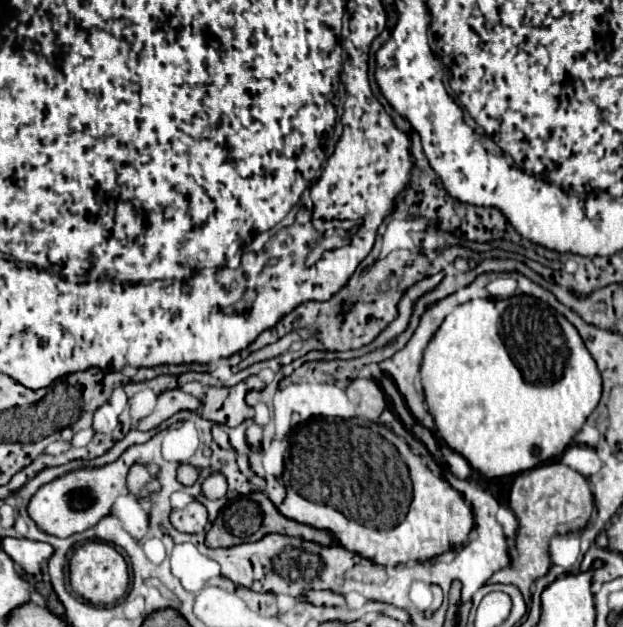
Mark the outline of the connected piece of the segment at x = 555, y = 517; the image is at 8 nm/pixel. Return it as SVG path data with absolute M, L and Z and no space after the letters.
M560 461L530 469L522 475L518 475L512 483L510 491L510 509L518 517L518 535L516 535L516 553L512 553L512 563L510 567L494 573L490 577L490 583L512 583L516 585L524 601L530 605L530 585L538 579L544 577L552 565L550 561L550 539L554 535L568 535L574 531L582 531L590 515L594 511L594 501L592 501L592 491L588 487L588 481L566 467Z

